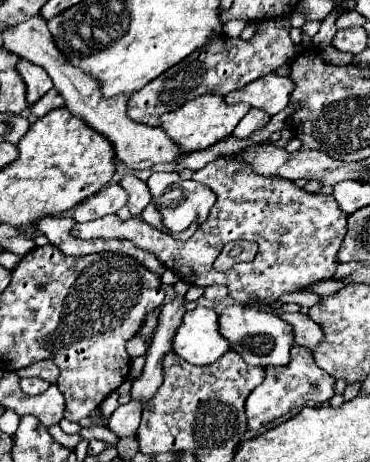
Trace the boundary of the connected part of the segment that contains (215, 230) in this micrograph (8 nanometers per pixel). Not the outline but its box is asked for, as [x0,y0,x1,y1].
[71,157,347,305]

